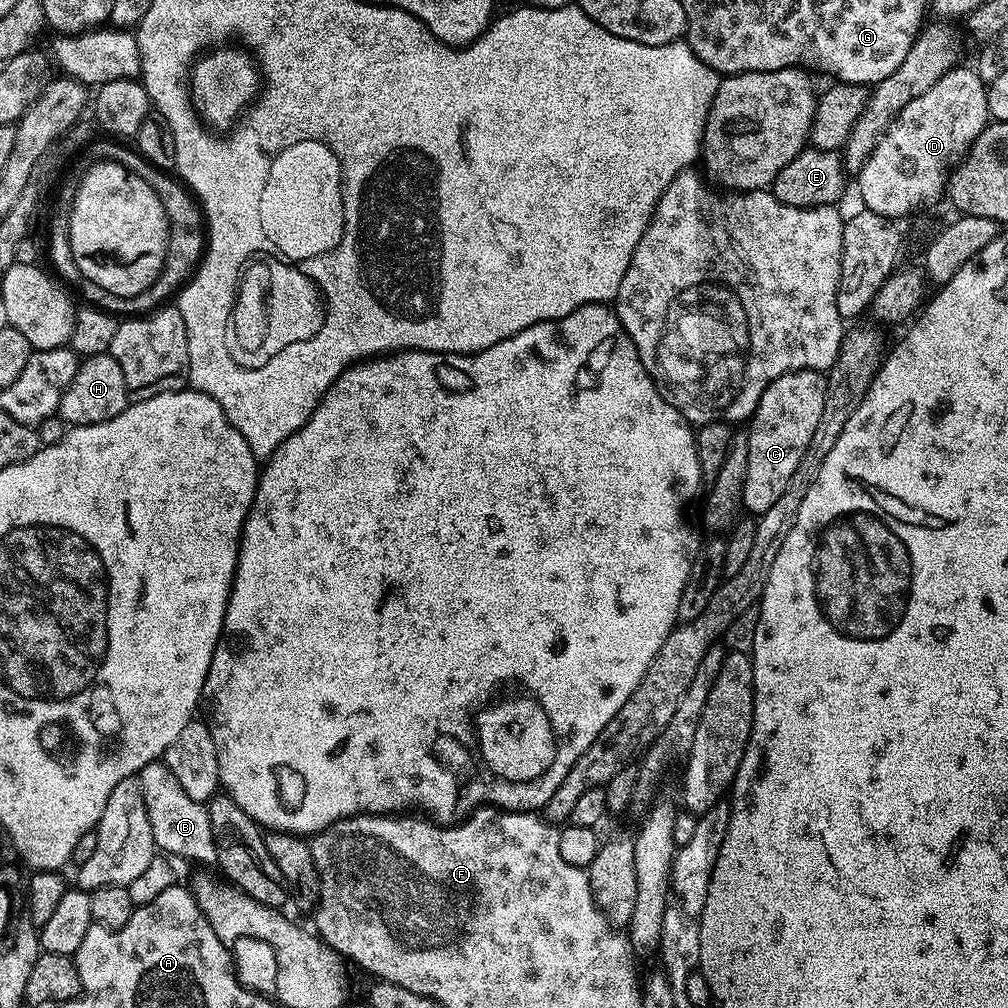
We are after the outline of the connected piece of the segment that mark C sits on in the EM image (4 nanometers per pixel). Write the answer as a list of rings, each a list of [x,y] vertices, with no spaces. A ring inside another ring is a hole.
[[[802,368],[798,372],[787,372],[785,376],[778,377],[764,391],[756,411],[750,417],[752,429],[747,429],[746,432],[748,465],[744,483],[744,508],[749,513],[759,514],[770,510],[770,506],[774,506],[774,502],[778,502],[778,498],[782,498],[782,494],[790,482],[790,474],[794,474],[794,470],[798,470],[798,462],[802,462],[802,454],[806,454],[806,446],[810,446],[810,438],[814,438],[814,430],[822,418],[822,406],[826,406],[827,397],[828,381],[825,373],[811,372],[809,368]]]

